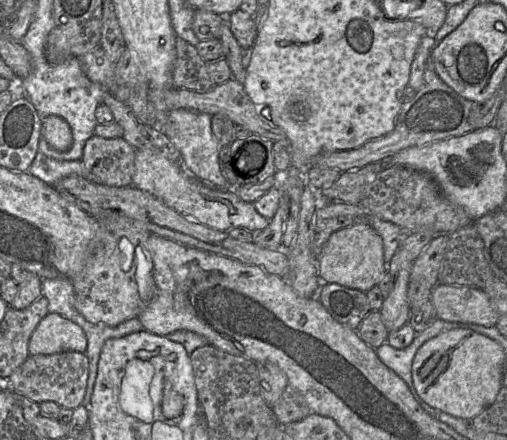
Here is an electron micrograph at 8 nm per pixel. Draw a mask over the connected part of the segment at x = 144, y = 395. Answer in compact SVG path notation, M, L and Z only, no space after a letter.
M131 359L122 380L119 403L122 410L145 423L154 419L154 407L150 397L150 383L154 367L149 360Z

